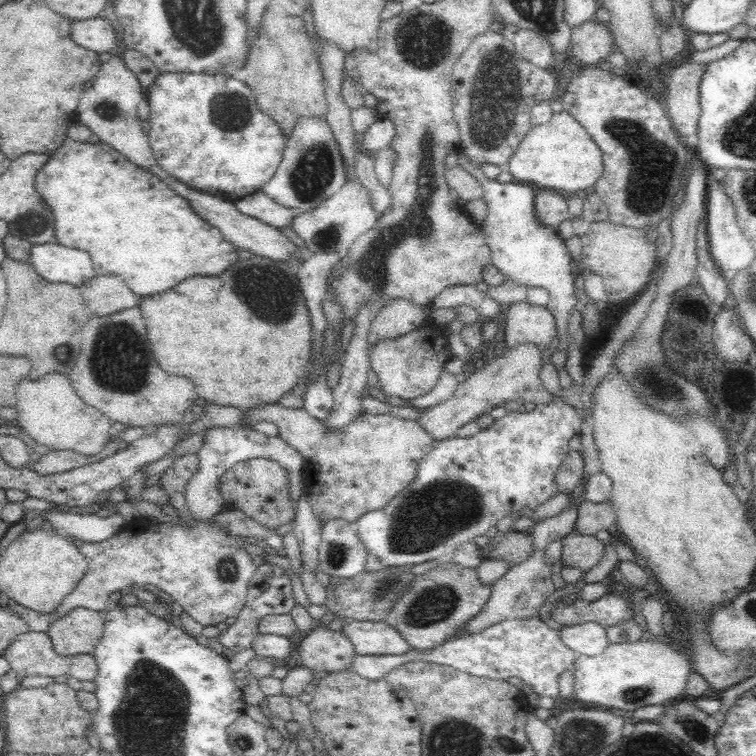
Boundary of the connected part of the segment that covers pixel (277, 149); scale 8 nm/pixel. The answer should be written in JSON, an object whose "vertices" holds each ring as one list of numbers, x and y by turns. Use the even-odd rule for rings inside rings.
{"vertices":[[207,72,159,73,144,96,150,109,150,148,170,177,190,188,236,200,260,190,276,174,287,137,259,109,245,82]]}

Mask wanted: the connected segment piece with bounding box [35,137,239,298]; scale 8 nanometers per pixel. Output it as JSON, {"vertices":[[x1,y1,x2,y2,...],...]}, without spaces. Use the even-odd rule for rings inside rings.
{"vertices":[[66,137,40,167,35,189,51,208,57,242,90,252,97,275,114,273,122,277,138,298,164,292,189,276,220,274,239,259,235,245,224,240,218,228,200,218,185,198,102,142,76,142]]}

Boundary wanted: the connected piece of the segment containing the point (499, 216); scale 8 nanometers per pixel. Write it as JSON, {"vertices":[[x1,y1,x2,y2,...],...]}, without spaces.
{"vertices":[[459,152,457,164,478,180,484,190,482,198,488,210,483,223,478,228,484,234,484,242,490,247,492,265,502,271,508,280,527,287,540,287,550,293,547,309,555,318,559,342,557,348,567,350,568,318,576,302,574,279,570,267,571,256,565,245,565,239,558,234,558,231,552,230,549,226,541,226,535,219,533,200,537,188,514,181,502,184,487,179,481,167,475,166,464,152]]}

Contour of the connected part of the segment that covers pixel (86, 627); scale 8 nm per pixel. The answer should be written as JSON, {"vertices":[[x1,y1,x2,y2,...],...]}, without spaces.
{"vertices":[[76,607,64,618,53,622,47,630,58,655,93,655,105,627,103,611]]}

